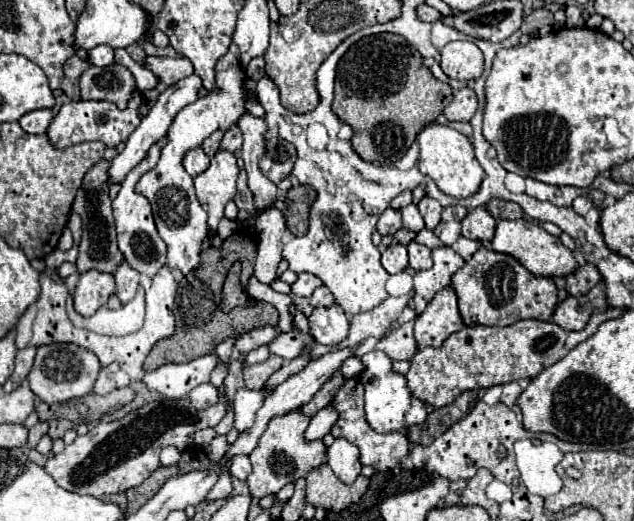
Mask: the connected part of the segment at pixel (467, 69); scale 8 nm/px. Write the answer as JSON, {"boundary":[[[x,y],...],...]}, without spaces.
{"boundary":[[[470,40],[448,42],[440,54],[442,54],[440,66],[446,76],[454,80],[466,80],[466,82],[482,76],[484,56],[474,42]]]}

